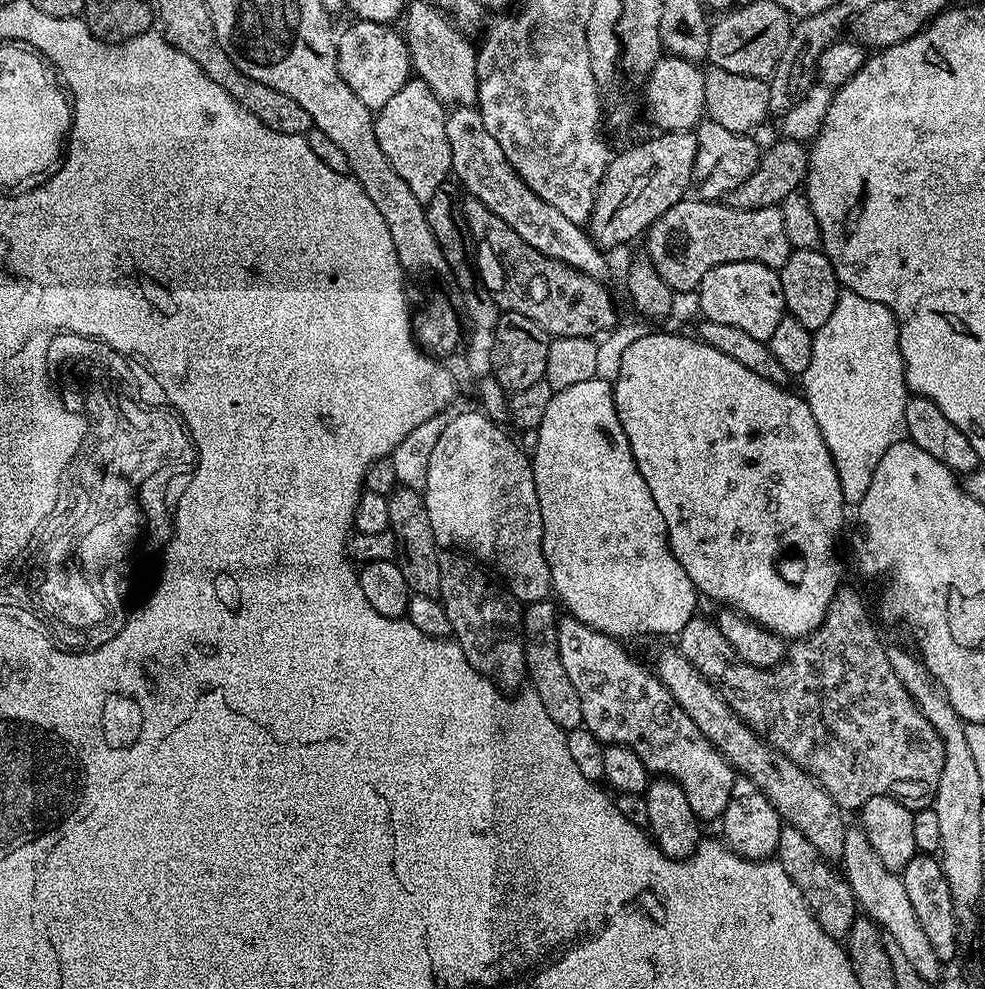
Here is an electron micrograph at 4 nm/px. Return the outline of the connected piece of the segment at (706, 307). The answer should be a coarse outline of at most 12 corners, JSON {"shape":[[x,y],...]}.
{"shape":[[706,270],[700,316],[768,341],[786,314],[779,271]]}

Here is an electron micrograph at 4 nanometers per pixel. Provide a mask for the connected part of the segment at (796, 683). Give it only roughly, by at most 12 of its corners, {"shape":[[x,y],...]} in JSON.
{"shape":[[839,588],[784,661],[680,653],[840,809],[924,802],[944,740]]}

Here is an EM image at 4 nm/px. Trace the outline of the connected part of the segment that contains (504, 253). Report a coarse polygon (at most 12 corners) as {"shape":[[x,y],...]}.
{"shape":[[468,198],[476,271],[501,310],[552,338],[596,338],[616,304],[597,277],[526,246]]}

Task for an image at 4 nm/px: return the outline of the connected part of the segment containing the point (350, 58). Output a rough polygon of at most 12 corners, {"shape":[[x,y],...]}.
{"shape":[[357,19],[336,41],[338,70],[378,110],[413,75],[391,23]]}

